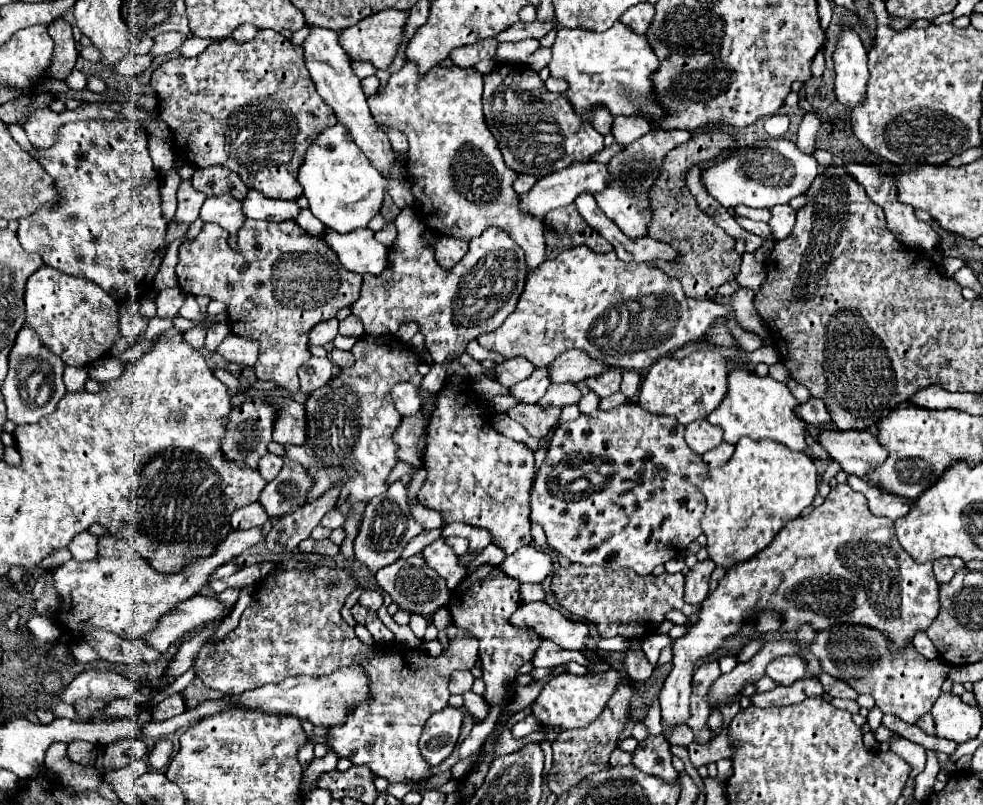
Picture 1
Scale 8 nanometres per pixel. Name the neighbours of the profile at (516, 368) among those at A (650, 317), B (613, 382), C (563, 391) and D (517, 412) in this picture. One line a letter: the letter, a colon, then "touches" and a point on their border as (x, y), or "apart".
A: touches (523, 358)
B: apart
C: apart
D: apart

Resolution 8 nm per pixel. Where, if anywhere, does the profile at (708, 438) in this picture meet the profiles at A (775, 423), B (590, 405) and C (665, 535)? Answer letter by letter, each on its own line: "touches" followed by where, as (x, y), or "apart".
A: touches (716, 425)
B: apart
C: touches (687, 444)

